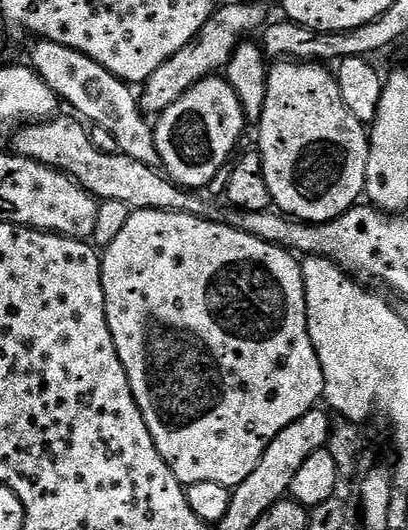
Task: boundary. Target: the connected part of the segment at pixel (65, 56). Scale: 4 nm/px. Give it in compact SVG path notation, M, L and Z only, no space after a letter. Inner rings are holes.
M38 39L34 43L30 65L60 101L66 101L71 109L78 110L73 112L80 115L86 123L107 128L107 132L115 136L115 144L120 153L131 156L131 160L139 160L139 164L161 166L161 157L153 139L153 126L141 109L138 95L130 83L115 77L110 70L103 68L103 64L66 45L45 39Z

